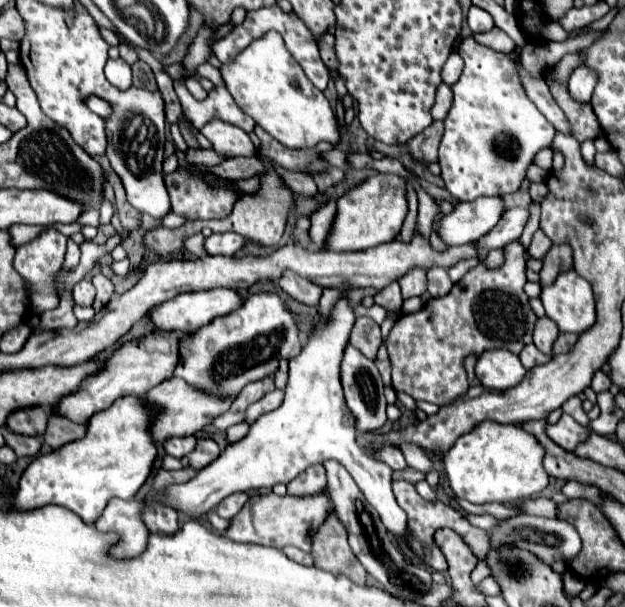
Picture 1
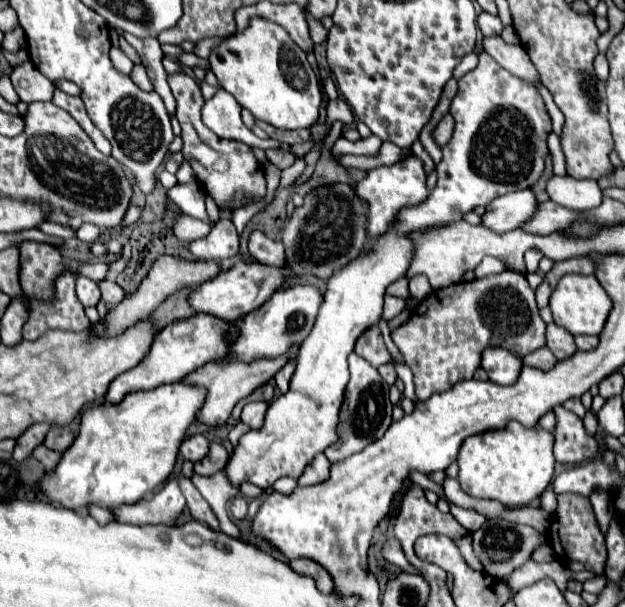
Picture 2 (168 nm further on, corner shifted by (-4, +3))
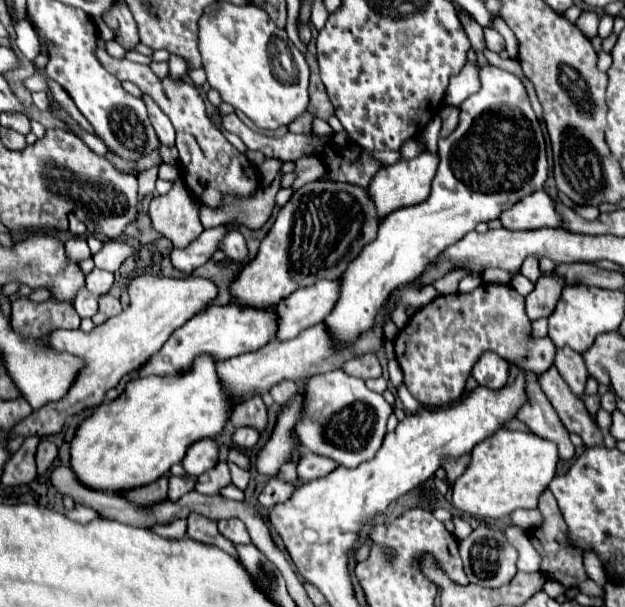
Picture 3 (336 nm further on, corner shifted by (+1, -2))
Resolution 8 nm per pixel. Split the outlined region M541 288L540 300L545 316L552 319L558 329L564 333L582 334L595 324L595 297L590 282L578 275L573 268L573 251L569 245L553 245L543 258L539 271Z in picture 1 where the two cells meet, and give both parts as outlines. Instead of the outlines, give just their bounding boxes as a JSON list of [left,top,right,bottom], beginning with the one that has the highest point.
[[539,245,573,288],[539,268,595,334]]

